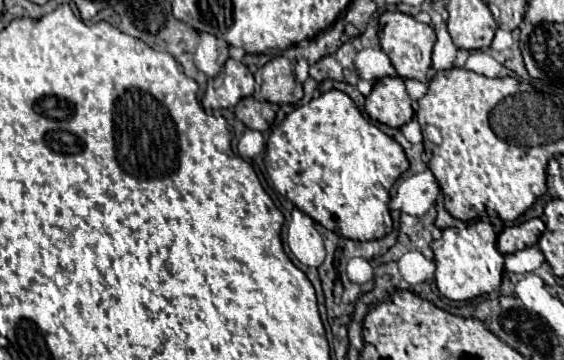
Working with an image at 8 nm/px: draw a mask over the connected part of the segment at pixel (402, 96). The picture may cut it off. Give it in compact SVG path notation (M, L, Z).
M386 76L374 84L366 96L366 112L372 120L400 128L412 120L412 100L404 88L404 80L398 76Z

